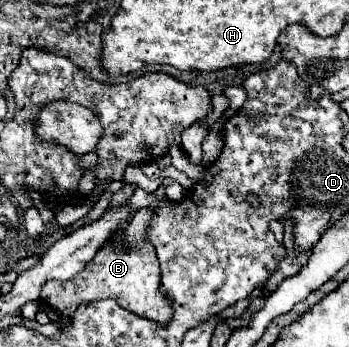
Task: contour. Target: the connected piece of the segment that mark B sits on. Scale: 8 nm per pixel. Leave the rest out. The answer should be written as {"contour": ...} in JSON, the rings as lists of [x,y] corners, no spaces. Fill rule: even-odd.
{"contour":[[[141,208],[135,212],[135,218],[131,224],[121,230],[115,236],[115,244],[103,246],[97,254],[95,260],[87,264],[83,272],[79,272],[73,280],[69,282],[45,282],[41,288],[41,300],[45,306],[51,310],[63,314],[63,316],[73,316],[83,302],[95,302],[103,298],[113,298],[119,302],[121,308],[143,316],[151,318],[159,324],[167,324],[173,316],[173,300],[161,290],[161,268],[155,256],[155,248],[149,242],[145,228],[149,220],[149,210]],[[121,246],[121,248],[117,248]]]}

